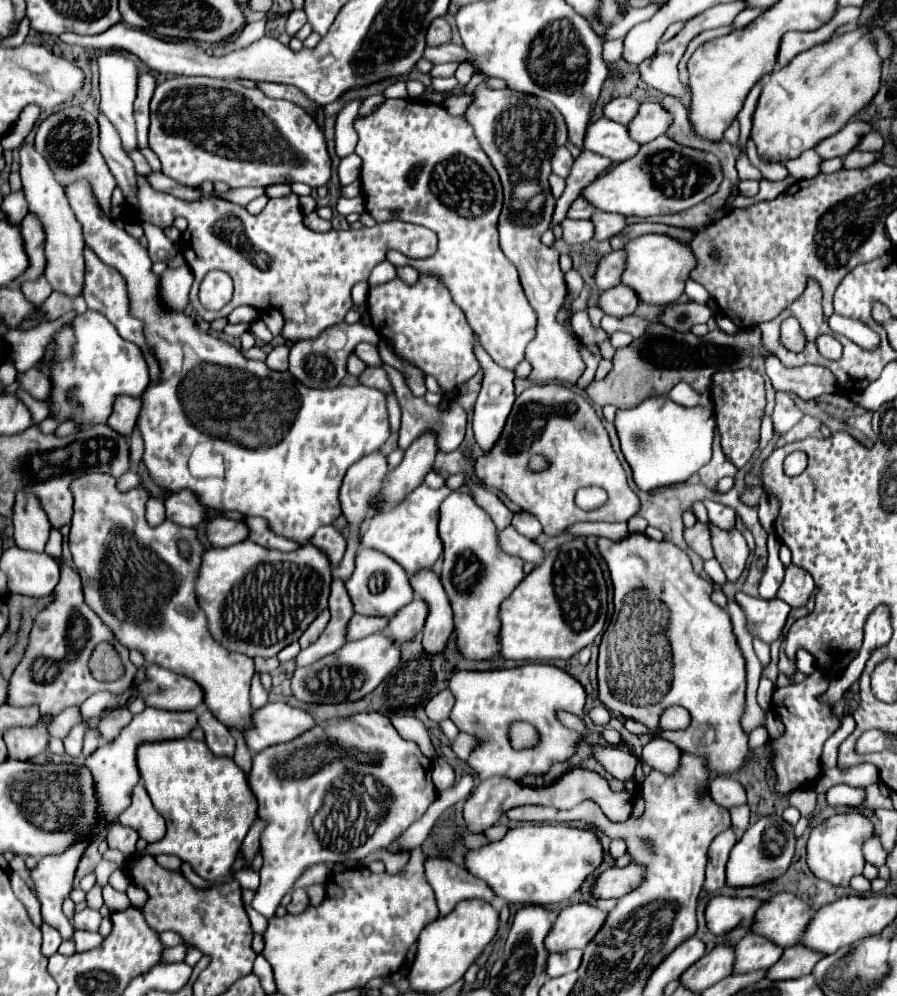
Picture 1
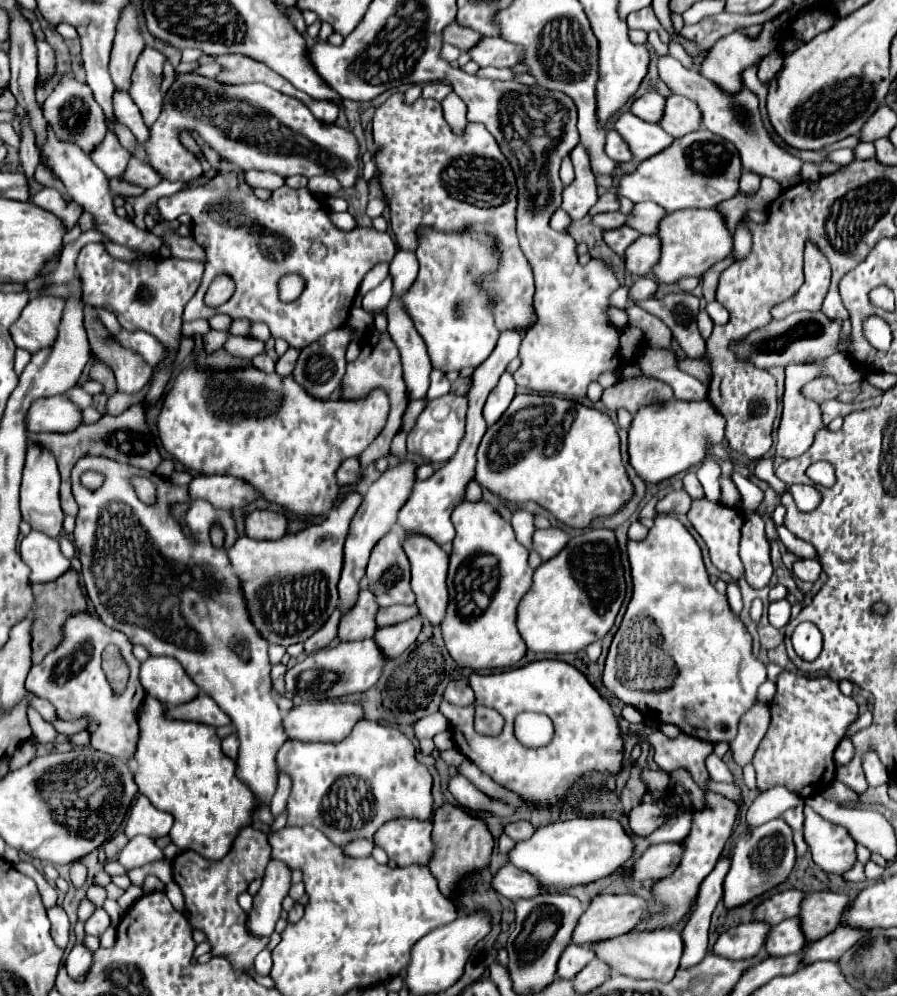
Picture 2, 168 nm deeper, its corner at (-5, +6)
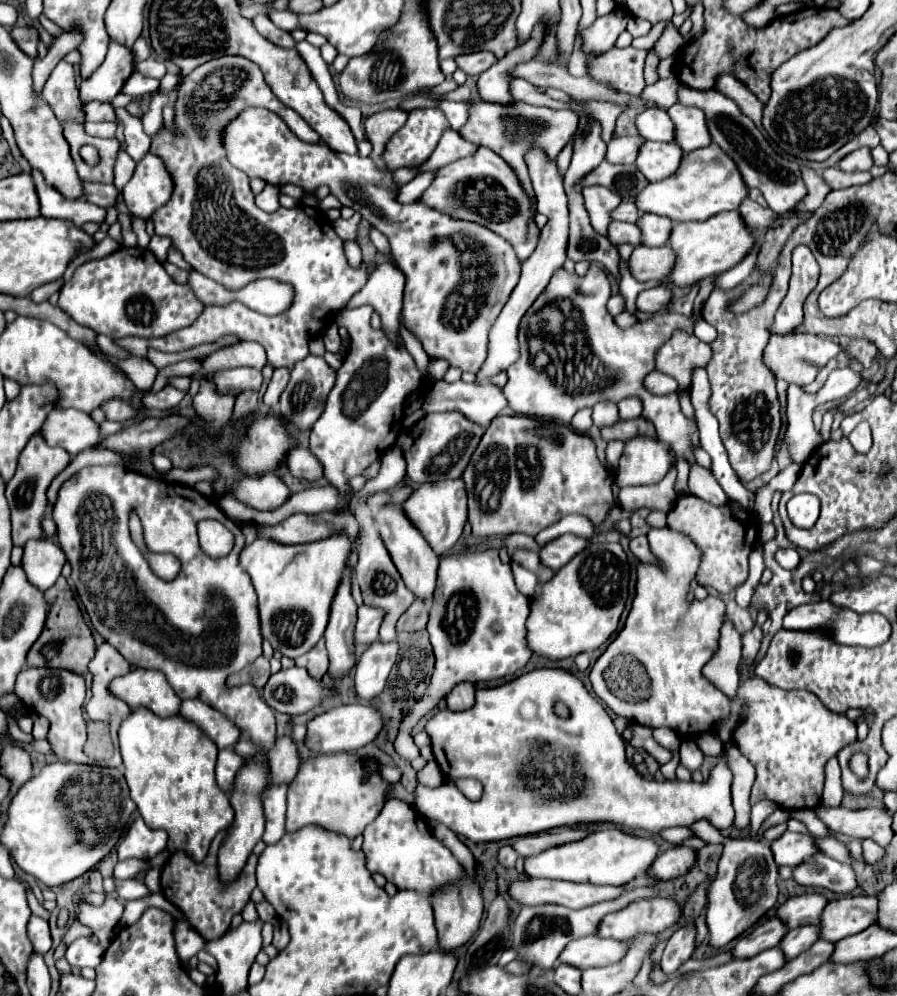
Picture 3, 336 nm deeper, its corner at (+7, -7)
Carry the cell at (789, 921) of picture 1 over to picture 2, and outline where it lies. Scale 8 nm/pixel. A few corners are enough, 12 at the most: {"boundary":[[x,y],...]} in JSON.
{"boundary":[[804,895],[798,919],[806,941],[840,921],[846,895]]}

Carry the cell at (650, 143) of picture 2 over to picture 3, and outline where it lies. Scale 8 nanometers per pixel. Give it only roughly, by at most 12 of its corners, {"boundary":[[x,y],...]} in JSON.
{"boundary":[[646,142],[636,166],[658,182],[672,176],[684,152],[674,142]]}

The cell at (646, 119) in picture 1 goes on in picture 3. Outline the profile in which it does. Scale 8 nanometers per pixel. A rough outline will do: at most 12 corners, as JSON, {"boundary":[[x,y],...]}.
{"boundary":[[674,104],[676,142],[692,152],[712,142],[700,108]]}

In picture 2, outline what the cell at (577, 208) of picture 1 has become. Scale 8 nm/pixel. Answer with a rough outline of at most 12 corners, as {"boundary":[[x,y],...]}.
{"boundary":[[612,189],[598,197],[590,215],[618,211],[618,197]]}

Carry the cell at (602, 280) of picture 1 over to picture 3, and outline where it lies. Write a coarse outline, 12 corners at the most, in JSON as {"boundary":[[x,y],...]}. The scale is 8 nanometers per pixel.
{"boundary":[[638,246],[630,258],[636,280],[668,280],[670,246]]}

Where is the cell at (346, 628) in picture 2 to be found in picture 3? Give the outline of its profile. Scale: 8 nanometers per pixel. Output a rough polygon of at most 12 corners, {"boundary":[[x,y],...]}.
{"boundary":[[358,608],[356,644],[372,644],[384,620],[384,610]]}

